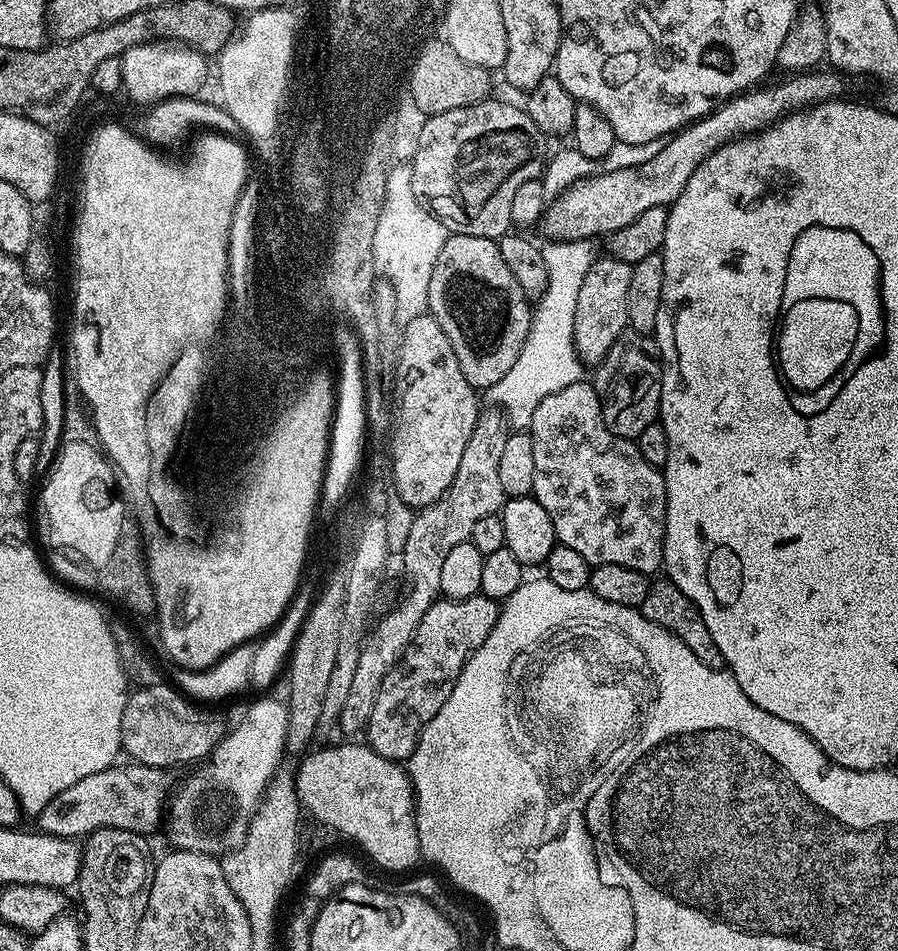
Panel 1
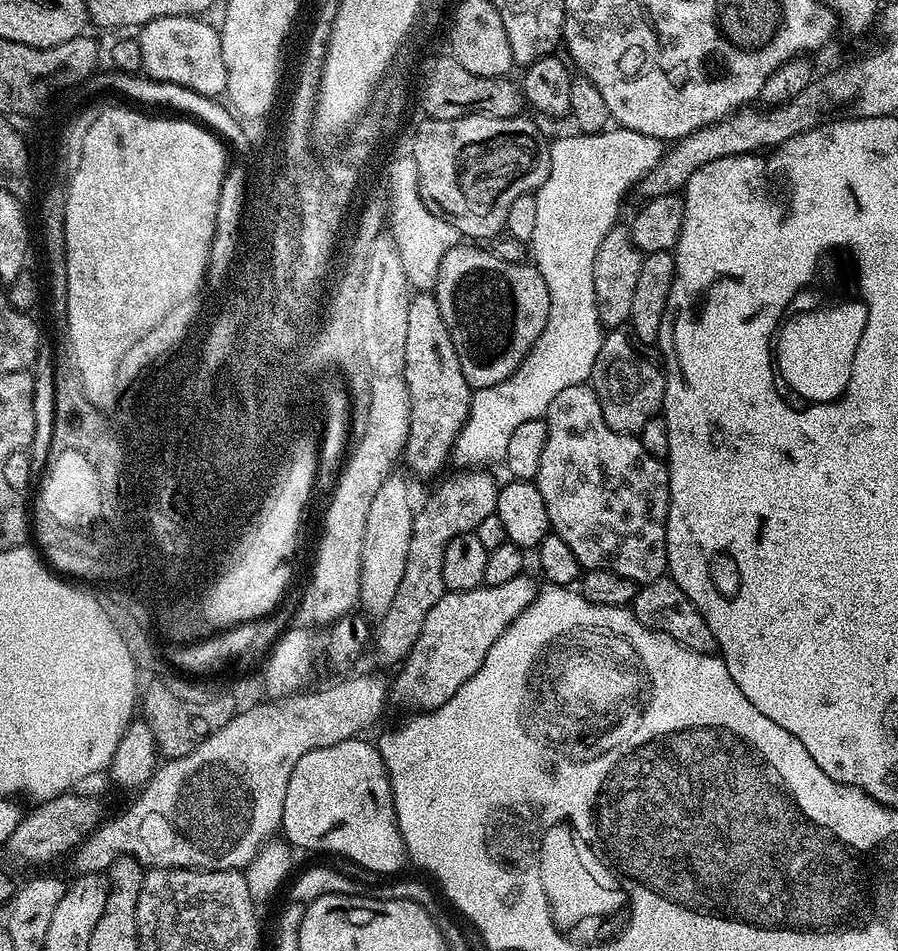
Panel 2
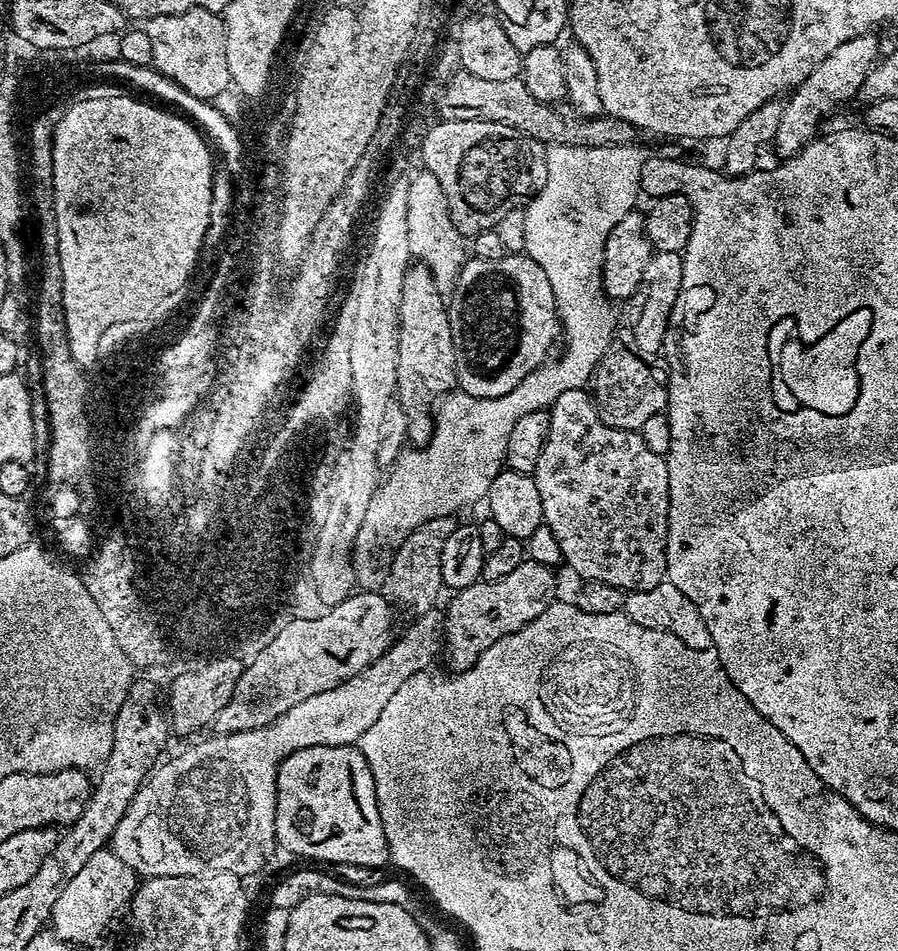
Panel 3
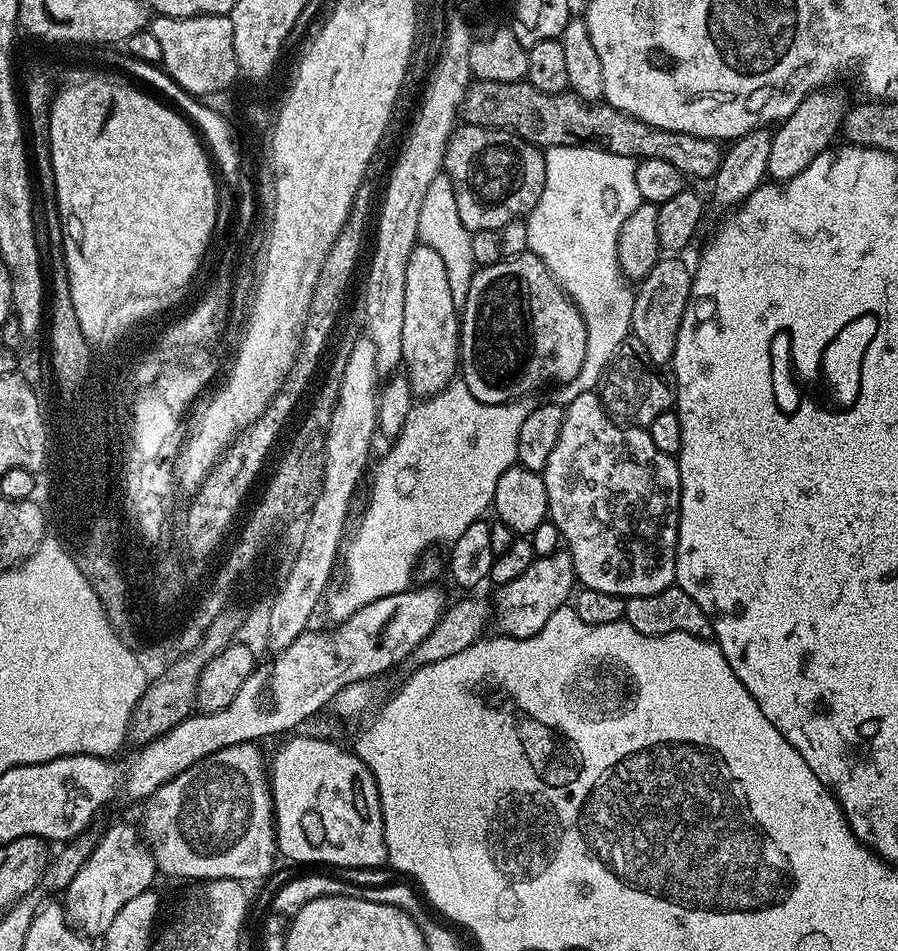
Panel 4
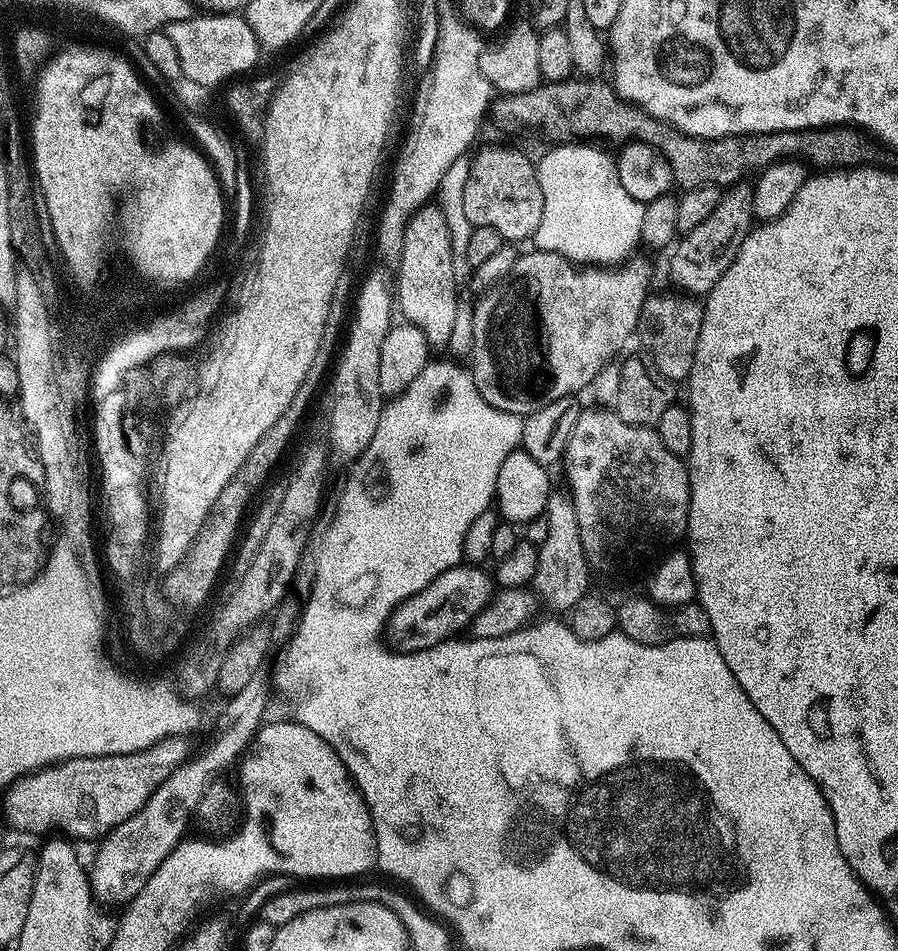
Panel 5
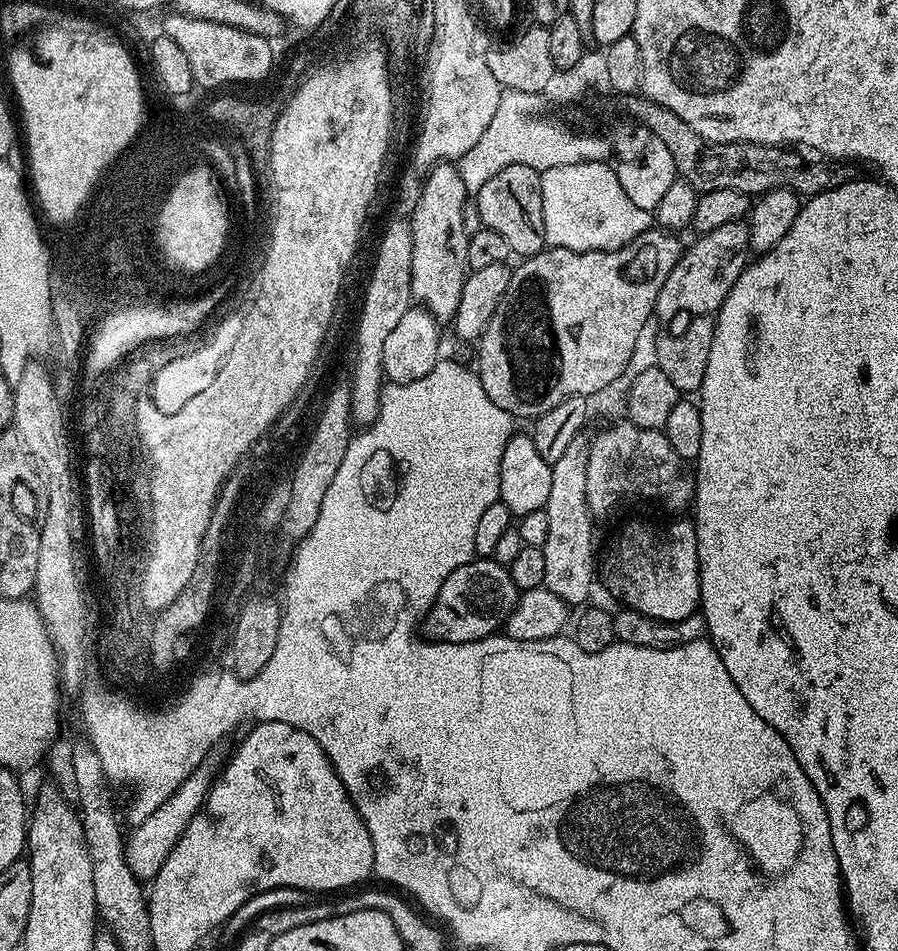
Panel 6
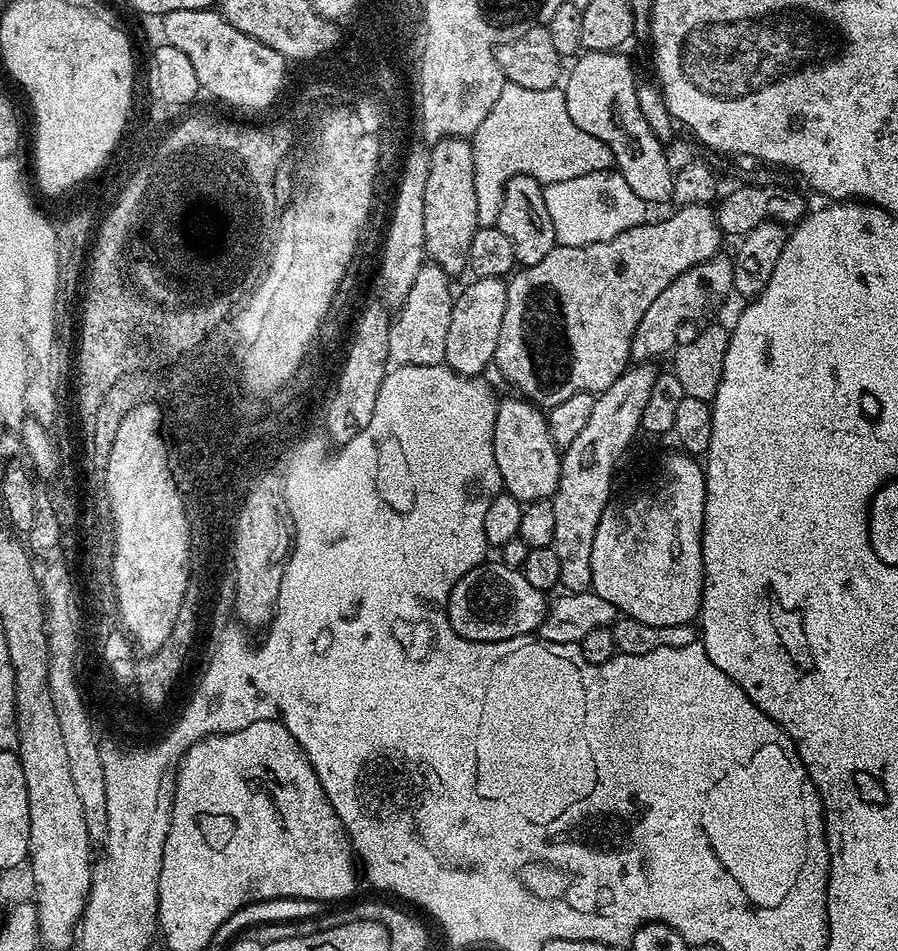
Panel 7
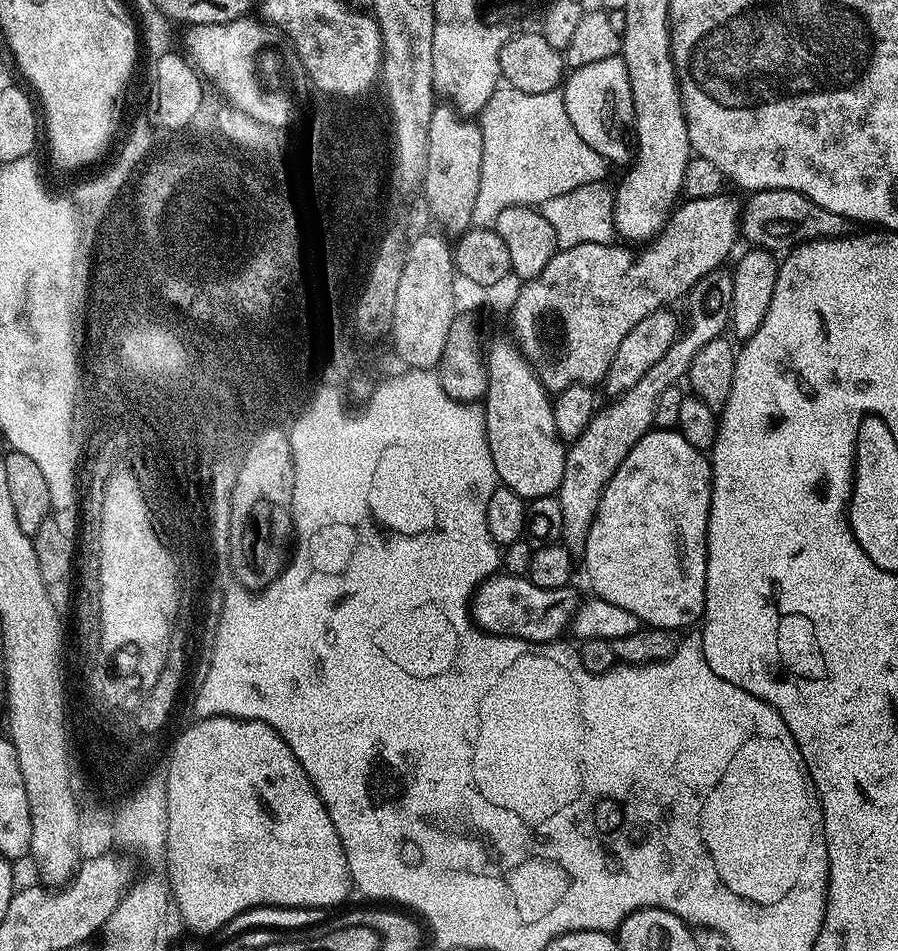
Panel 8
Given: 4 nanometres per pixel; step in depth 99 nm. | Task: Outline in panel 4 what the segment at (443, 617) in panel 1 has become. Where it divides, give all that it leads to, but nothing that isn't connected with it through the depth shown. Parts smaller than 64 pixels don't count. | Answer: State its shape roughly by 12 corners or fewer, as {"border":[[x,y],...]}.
{"border":[[567,550],[495,589],[495,631],[533,636],[569,603]]}

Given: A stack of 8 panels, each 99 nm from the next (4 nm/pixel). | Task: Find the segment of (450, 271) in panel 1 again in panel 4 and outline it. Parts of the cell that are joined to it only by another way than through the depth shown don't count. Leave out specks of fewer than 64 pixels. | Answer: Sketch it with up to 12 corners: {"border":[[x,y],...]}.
{"border":[[533,252],[477,267],[459,309],[478,402],[567,385],[586,326]]}

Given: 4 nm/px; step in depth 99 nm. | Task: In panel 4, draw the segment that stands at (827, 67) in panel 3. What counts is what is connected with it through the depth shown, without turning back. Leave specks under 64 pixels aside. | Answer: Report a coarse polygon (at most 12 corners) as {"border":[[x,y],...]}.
{"border":[[809,91],[772,132],[768,176],[802,174],[841,131],[843,94]]}

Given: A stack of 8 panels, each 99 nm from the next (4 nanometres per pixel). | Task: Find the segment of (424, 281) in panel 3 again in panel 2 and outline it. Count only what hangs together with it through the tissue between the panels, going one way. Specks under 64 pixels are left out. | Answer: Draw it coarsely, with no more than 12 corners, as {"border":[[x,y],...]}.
{"border":[[413,295],[406,330],[417,477],[453,455],[473,393],[442,310]]}

